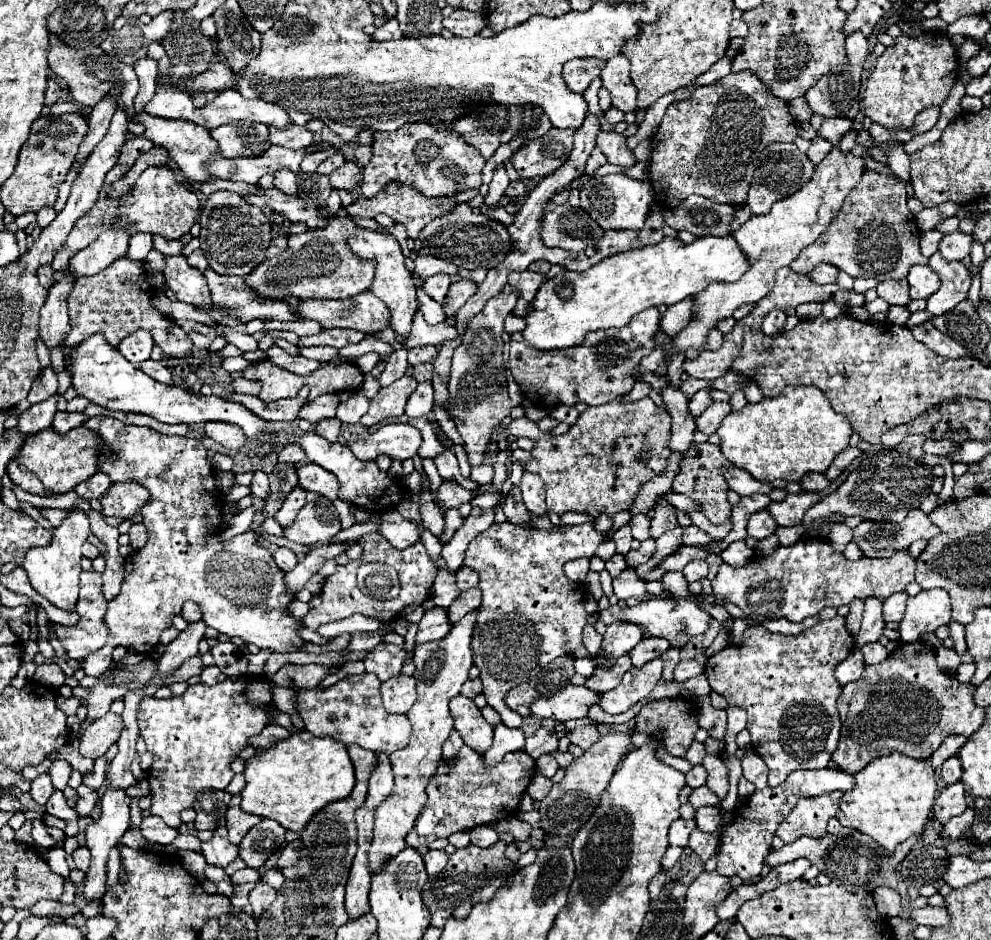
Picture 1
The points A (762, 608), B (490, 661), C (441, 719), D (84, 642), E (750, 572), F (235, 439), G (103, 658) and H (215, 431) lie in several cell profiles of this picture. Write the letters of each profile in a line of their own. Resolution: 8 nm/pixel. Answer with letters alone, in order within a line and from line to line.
A E
B
C
D
F H
G

